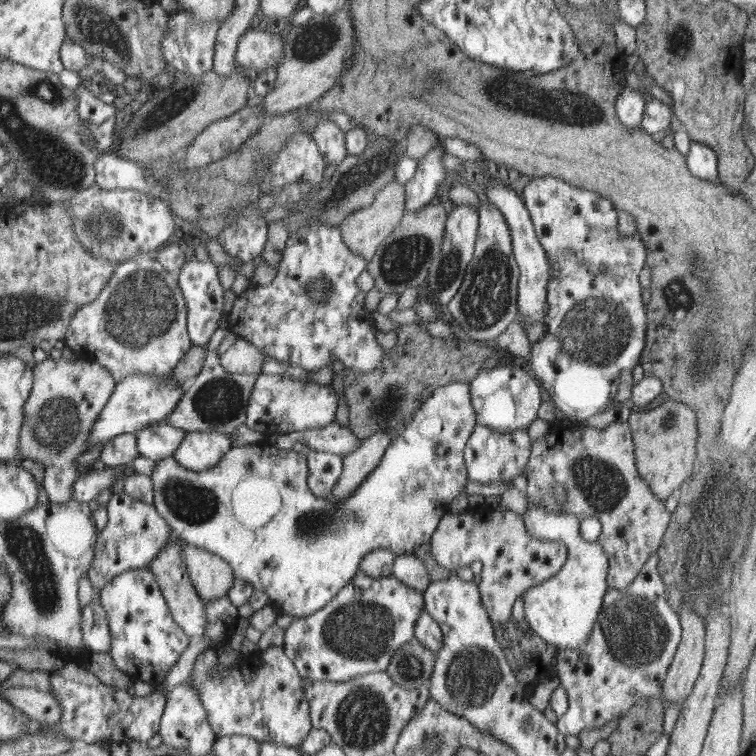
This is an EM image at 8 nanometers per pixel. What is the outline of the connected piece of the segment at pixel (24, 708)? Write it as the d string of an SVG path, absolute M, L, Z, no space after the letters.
M10 686L2 691L2 698L46 727L60 721L61 707L48 692L30 686Z

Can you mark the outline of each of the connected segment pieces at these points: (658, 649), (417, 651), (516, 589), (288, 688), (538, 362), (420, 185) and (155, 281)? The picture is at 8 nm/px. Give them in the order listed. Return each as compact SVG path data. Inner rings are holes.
M656 552L652 553L650 560L646 561L644 568L629 588L606 593L601 614L593 627L593 634L584 646L581 645L578 649L556 649L558 662L555 669L568 698L567 712L557 717L558 730L561 730L562 734L577 736L584 728L591 730L603 727L608 720L623 716L642 697L656 697L660 694L662 682L668 677L668 669L676 657L676 648L681 644L681 622L678 622L674 614L666 614L670 612L670 608L662 606L664 602L654 602L656 598L668 597L664 592L662 578L658 574L658 562L660 558L656 556Z
M414 638L397 650L386 671L391 679L406 689L419 688L431 678L434 654Z
M496 506L496 510L478 516L466 514L448 514L441 518L429 545L438 566L459 569L470 566L472 562L482 562L481 590L482 602L489 611L494 623L506 623L512 614L512 606L518 596L526 593L532 586L552 578L560 572L567 558L566 545L552 541L530 538L524 528L522 515L506 507Z
M271 647L244 658L229 676L222 679L217 678L220 677L219 673L208 675L218 662L217 657L214 648L204 649L198 654L187 679L208 712L210 726L216 736L246 735L260 742L270 740L272 743L299 748L309 736L313 721L310 718L309 702L305 698L305 683L283 648Z
M536 177L523 184L519 193L548 261L552 260L549 261L552 271L549 271L543 320L546 333L531 344L530 358L525 366L546 387L549 398L568 420L582 422L614 404L621 371L632 371L645 352L646 306L640 296L638 274L646 262L646 248L642 254L640 232L632 237L622 237L618 233L615 203L600 192L574 187L553 177Z
M441 137L426 156L417 162L414 177L404 185L406 212L415 212L429 205L446 176L447 170L443 164L443 137Z
M138 255L114 268L114 274L99 298L74 314L63 340L78 359L108 368L118 381L138 373L162 376L173 370L192 349L189 332L186 332L186 312L189 310L186 310L186 299L178 280L158 261Z

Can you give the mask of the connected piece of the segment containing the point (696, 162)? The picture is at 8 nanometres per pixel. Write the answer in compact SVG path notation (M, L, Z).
M692 142L686 156L691 174L701 182L718 180L719 160L717 152L706 143Z

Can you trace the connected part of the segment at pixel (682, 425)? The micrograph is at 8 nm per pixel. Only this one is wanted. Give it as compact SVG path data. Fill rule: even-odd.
M667 399L664 403L654 409L647 408L646 411L633 409L629 416L629 428L632 431L634 446L636 446L637 468L640 475L647 483L650 490L664 501L669 501L677 491L682 488L684 480L692 474L694 460L696 460L696 414L688 408L688 404L680 404L680 401Z

